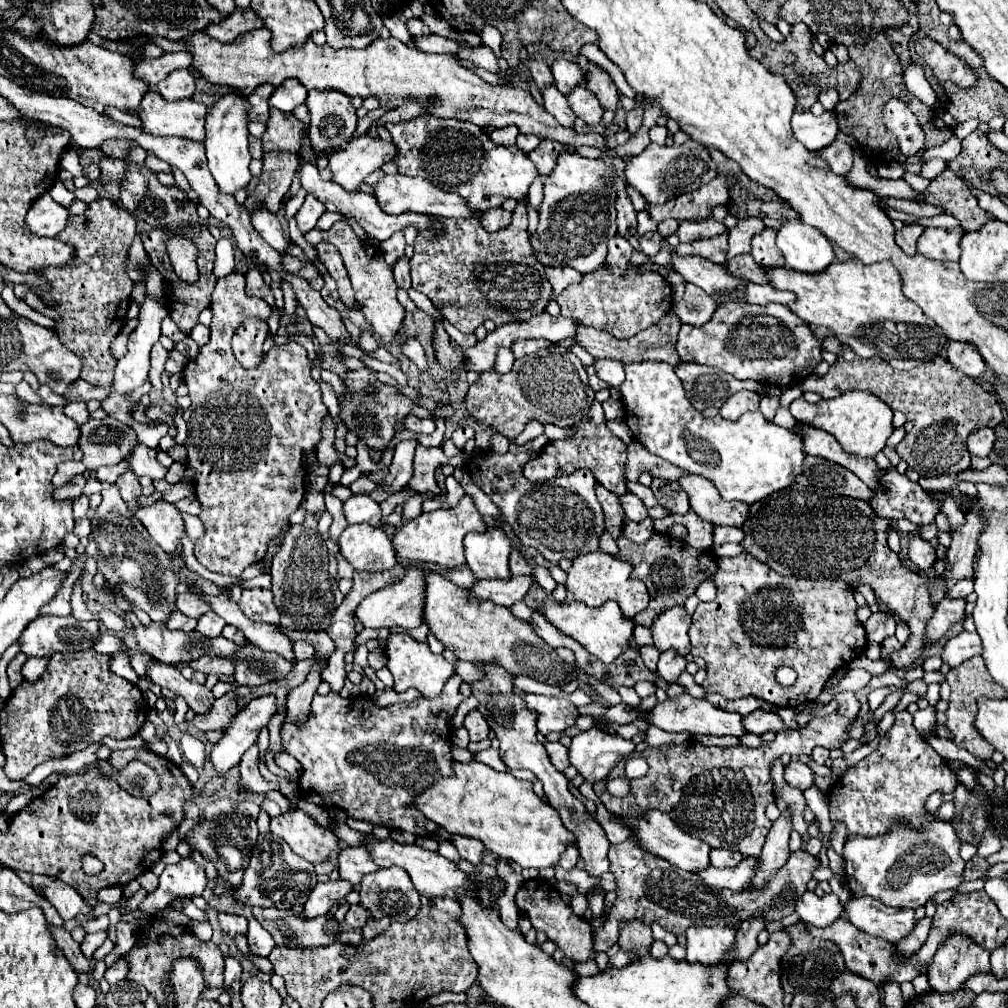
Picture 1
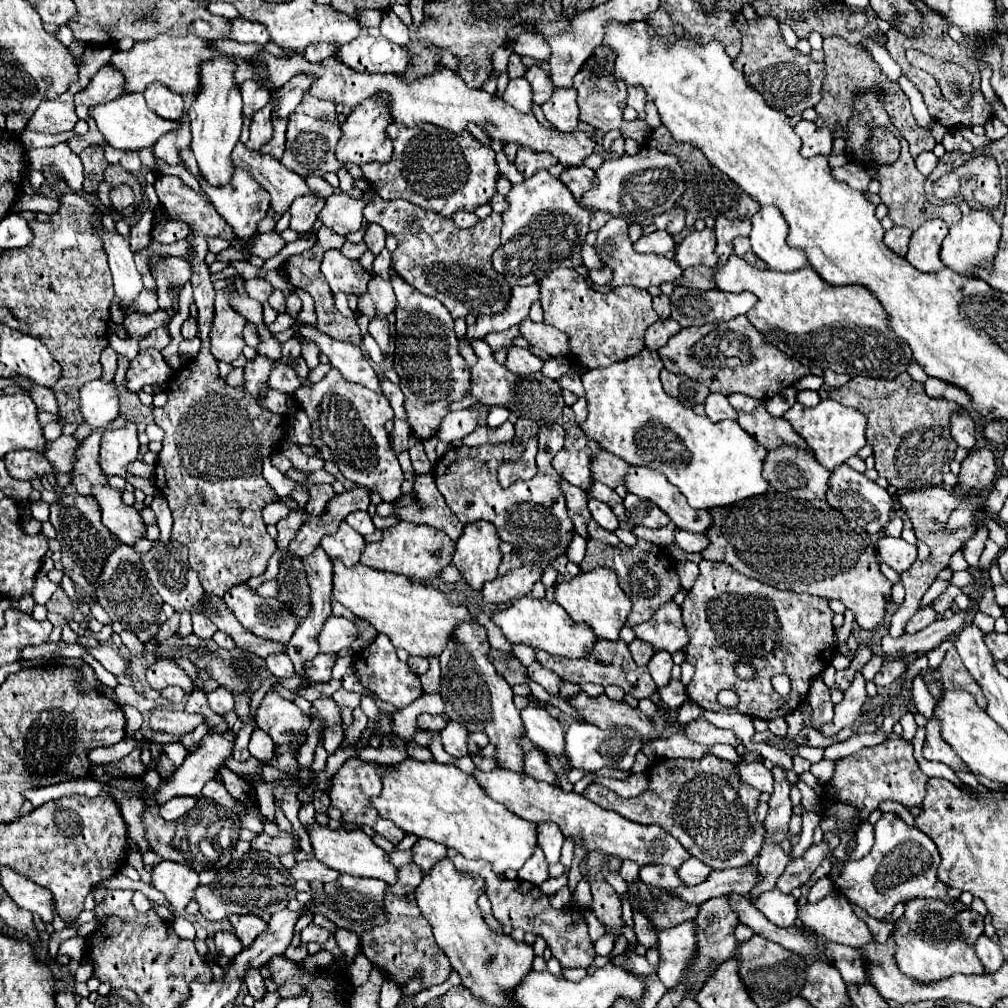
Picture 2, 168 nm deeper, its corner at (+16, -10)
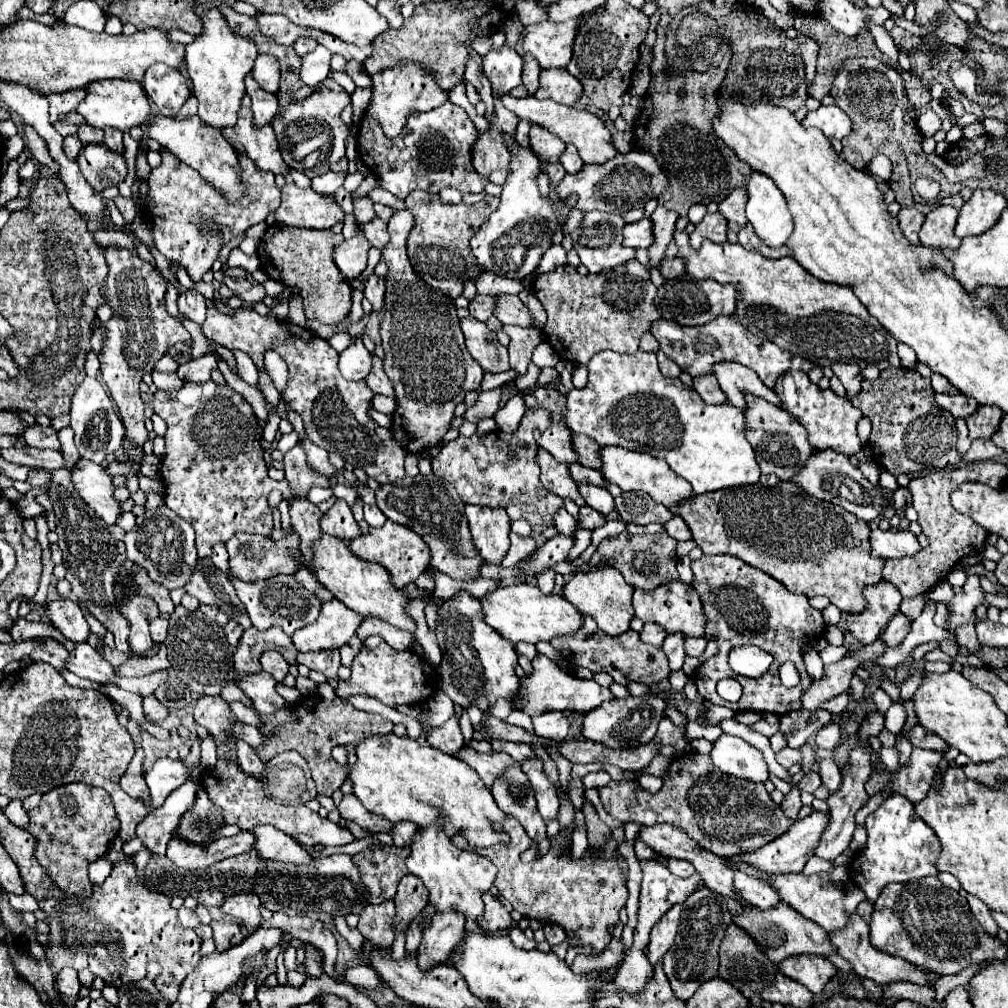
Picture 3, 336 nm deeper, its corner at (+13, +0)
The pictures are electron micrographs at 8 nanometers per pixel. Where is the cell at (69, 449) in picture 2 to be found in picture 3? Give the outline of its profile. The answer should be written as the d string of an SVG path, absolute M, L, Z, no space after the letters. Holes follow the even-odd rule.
M37 423L35 425L27 425L27 431L23 431L21 437L31 447L39 447L39 449L59 449L61 451L61 443L57 439L57 431L51 425L49 427L41 427Z

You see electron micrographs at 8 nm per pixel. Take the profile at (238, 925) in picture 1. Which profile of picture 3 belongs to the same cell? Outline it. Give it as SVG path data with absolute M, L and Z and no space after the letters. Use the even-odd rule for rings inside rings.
M211 921L211 929L217 951L227 951L227 947L235 947L235 943L243 941L239 925L233 921Z

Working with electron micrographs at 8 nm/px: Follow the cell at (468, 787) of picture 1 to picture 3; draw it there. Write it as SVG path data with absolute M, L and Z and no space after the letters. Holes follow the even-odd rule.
M395 733L371 735L355 751L357 761L345 779L353 783L353 793L367 811L393 823L413 821L417 825L429 825L443 813L447 821L445 831L451 837L461 831L473 847L491 847L509 839L509 835L491 829L491 821L501 821L503 811L479 775L457 757L433 749L427 739L399 737Z

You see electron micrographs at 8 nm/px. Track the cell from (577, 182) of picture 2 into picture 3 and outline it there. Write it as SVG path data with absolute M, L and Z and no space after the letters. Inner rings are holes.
M571 143L565 147L565 151L563 151L563 155L559 157L559 161L561 161L561 165L565 167L565 171L579 171L579 167L583 167L583 161L581 161L581 157L579 157L579 153L575 151L575 147L571 147Z

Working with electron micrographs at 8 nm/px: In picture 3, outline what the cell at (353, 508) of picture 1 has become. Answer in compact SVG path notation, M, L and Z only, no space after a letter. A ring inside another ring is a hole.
M363 505L363 511L369 527L381 527L387 521L387 517L377 509L377 505Z

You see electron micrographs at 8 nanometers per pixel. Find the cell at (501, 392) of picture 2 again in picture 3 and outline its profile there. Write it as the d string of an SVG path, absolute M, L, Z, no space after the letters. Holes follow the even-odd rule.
M471 315L461 319L461 329L469 353L483 367L483 371L501 373L509 369L507 349L497 341L493 331L489 331L481 321L473 319Z

